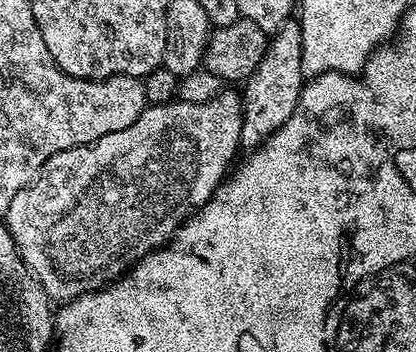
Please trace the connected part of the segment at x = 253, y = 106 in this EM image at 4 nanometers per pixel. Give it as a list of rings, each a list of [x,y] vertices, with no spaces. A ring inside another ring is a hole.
[[[290,18],[268,37],[263,62],[243,84],[243,130],[241,145],[245,150],[256,150],[269,139],[295,110],[301,89],[307,78],[303,74],[303,34],[301,25]]]

